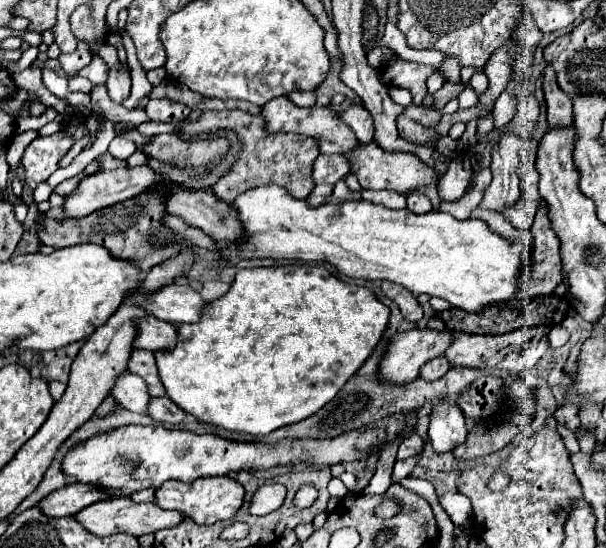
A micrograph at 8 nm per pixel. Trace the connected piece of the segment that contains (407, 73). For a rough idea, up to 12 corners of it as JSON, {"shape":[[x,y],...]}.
{"shape":[[393,57],[383,65],[385,85],[409,89],[413,105],[427,95],[433,67]]}

